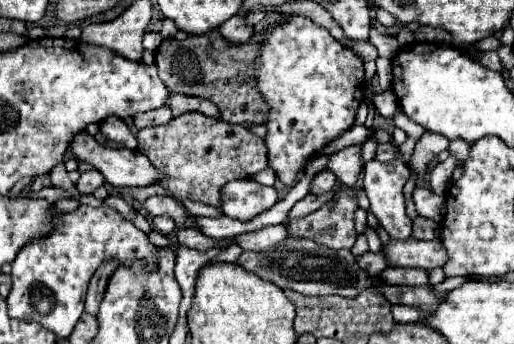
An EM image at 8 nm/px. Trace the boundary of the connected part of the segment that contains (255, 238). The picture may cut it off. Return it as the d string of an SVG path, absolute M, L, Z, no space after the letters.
M277 224L277 226L265 226L261 230L253 230L253 232L245 232L235 236L235 244L239 244L243 250L253 250L253 252L261 252L267 250L271 246L279 246L285 238L289 236L285 224Z

